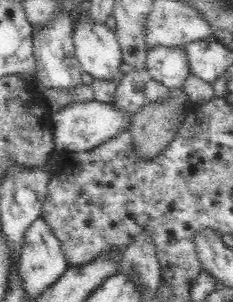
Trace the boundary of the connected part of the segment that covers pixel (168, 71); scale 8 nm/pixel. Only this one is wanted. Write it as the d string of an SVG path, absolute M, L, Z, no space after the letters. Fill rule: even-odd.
M156 46L147 50L143 73L149 80L171 89L181 88L189 75L188 59L183 48Z

